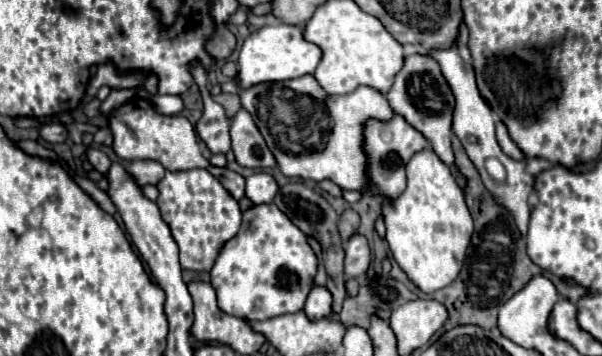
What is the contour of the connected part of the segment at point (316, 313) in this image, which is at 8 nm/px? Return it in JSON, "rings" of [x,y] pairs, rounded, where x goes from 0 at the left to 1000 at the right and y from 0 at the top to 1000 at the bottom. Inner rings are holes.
{"rings":[[[520,806],[507,846],[503,874],[517,902],[547,890],[550,885],[550,823],[540,806]]]}

